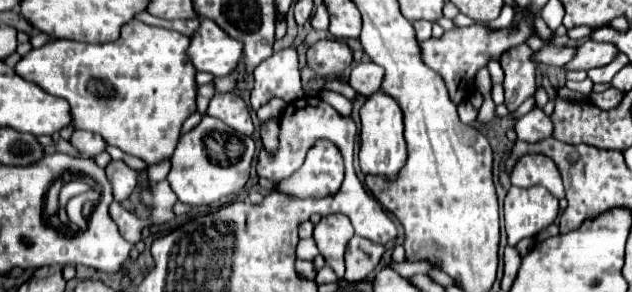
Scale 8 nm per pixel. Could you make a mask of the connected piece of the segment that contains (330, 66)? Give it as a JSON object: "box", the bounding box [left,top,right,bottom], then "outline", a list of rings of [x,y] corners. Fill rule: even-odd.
{"box":[307,39,353,77],"outline":[[[339,39],[317,41],[307,51],[307,65],[325,77],[339,77],[351,65],[353,53]]]}

